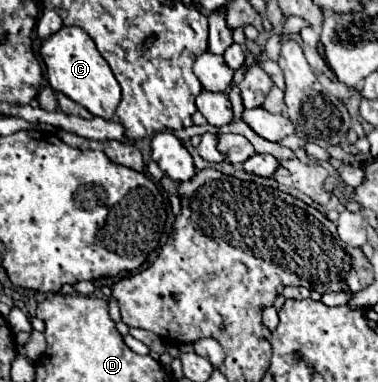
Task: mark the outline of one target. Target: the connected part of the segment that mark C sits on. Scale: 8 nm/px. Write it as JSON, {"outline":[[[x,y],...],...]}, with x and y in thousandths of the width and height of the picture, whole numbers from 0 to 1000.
{"outline":[[[169,68],[111,110],[106,147],[122,168],[122,199],[143,236],[175,246],[196,267],[217,272],[249,304],[291,314],[317,272],[317,220],[302,204],[286,162],[254,131],[249,105],[206,68]]]}

